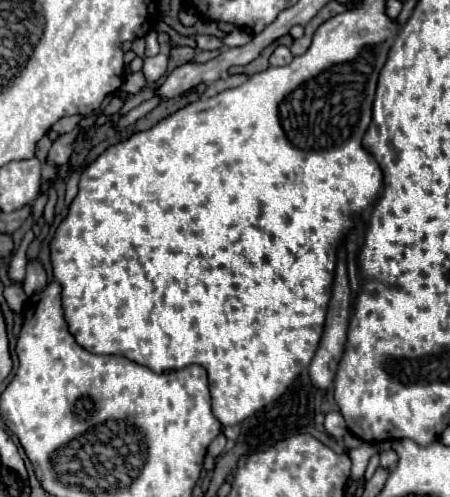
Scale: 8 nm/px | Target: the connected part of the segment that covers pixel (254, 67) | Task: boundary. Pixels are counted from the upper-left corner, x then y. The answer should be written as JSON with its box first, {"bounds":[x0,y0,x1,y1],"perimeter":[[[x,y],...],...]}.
{"bounds":[230,43,276,75],"perimeter":[[[276,43],[270,45],[270,47],[266,47],[266,49],[260,53],[260,57],[256,57],[252,63],[248,63],[248,65],[244,65],[244,67],[232,67],[230,73],[246,73],[246,75],[254,75],[254,73],[264,71],[264,69],[268,67],[268,57],[272,55],[274,47],[276,47]]]}

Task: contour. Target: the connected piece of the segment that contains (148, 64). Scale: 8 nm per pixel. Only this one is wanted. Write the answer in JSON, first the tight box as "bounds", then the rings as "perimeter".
{"bounds":[142,53,168,85],"perimeter":[[[158,53],[154,57],[146,57],[144,59],[144,69],[142,69],[142,73],[146,77],[146,83],[148,85],[156,83],[160,77],[164,77],[166,69],[168,69],[168,55],[166,53]]]}

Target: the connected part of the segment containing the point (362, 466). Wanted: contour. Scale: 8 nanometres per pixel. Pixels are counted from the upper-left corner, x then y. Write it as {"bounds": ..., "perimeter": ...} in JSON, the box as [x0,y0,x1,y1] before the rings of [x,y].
{"bounds":[349,443,378,481],"perimeter":[[[362,443],[361,446],[349,451],[349,457],[352,462],[350,479],[357,481],[364,476],[370,458],[378,451],[375,443]]]}

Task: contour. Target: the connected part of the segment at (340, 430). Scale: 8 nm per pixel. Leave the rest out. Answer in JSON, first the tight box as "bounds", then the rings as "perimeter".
{"bounds":[324,411,346,439],"perimeter":[[[332,411],[332,413],[326,415],[324,427],[334,439],[342,439],[346,435],[346,423],[344,423],[344,419],[342,419],[342,415],[338,411]]]}

